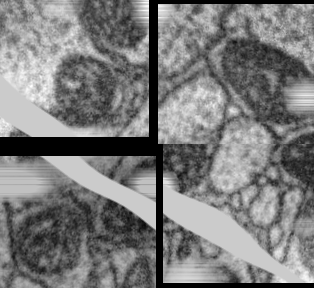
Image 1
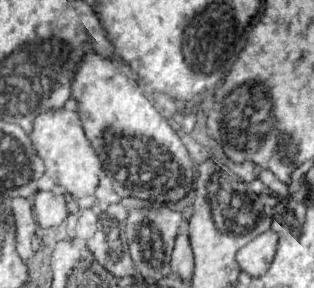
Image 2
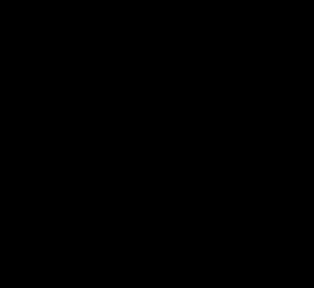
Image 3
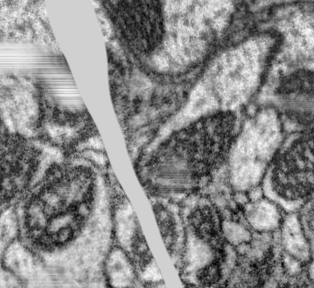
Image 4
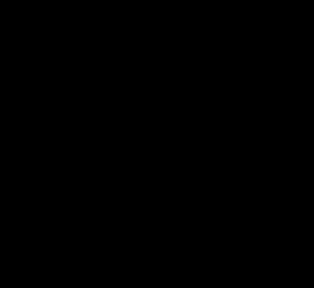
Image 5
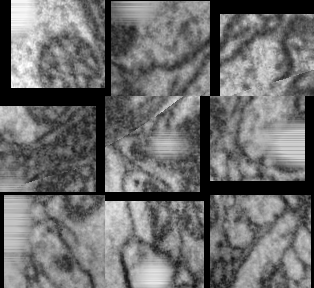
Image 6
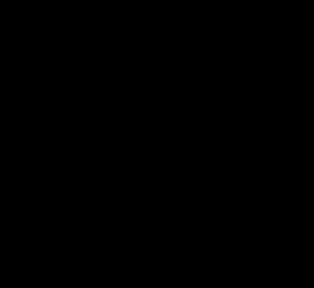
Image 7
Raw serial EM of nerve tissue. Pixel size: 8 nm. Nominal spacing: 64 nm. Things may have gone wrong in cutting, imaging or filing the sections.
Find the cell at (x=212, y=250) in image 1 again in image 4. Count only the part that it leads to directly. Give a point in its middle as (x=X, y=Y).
(x=236, y=233)

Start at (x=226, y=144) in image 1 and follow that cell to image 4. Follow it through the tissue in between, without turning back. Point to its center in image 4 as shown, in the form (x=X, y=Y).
(x=257, y=141)

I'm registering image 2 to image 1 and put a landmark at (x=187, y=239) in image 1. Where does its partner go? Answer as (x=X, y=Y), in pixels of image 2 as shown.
(x=109, y=220)

